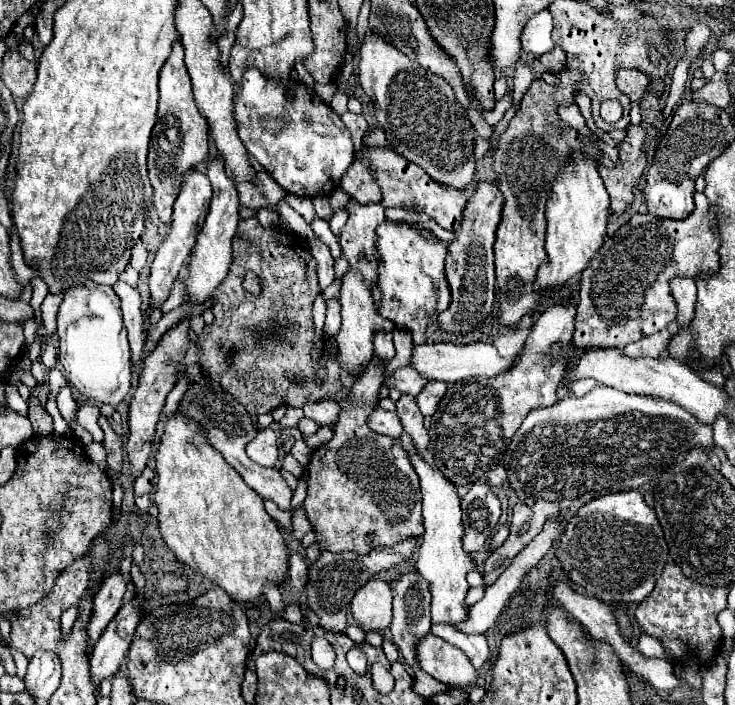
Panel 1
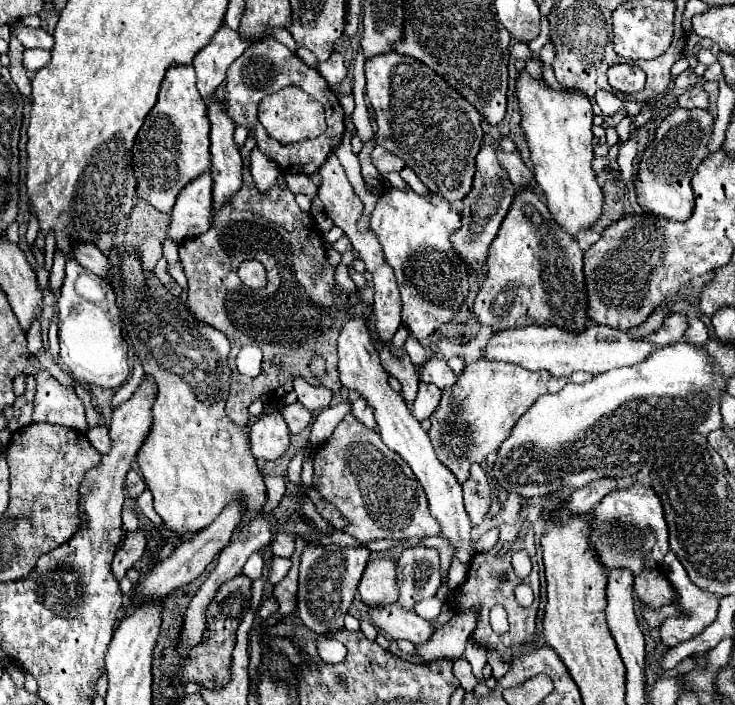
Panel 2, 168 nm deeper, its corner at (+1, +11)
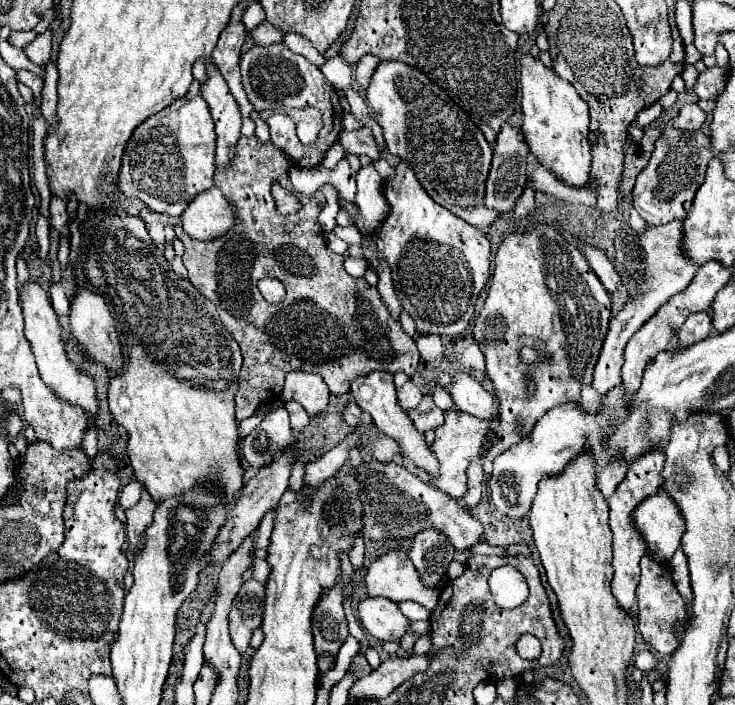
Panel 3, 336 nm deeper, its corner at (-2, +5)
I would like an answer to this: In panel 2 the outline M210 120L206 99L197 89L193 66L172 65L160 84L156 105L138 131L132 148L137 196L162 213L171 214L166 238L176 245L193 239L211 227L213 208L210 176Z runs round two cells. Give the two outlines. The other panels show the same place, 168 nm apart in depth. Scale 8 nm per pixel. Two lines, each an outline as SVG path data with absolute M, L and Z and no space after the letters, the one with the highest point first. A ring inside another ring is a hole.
M186 64L172 65L164 74L156 105L146 116L132 148L137 196L158 211L171 214L180 190L202 173L209 172L209 134L210 120L206 99L197 89L194 67Z
M202 173L197 179L188 182L178 193L171 212L166 238L176 245L193 239L211 227L213 208L212 176Z

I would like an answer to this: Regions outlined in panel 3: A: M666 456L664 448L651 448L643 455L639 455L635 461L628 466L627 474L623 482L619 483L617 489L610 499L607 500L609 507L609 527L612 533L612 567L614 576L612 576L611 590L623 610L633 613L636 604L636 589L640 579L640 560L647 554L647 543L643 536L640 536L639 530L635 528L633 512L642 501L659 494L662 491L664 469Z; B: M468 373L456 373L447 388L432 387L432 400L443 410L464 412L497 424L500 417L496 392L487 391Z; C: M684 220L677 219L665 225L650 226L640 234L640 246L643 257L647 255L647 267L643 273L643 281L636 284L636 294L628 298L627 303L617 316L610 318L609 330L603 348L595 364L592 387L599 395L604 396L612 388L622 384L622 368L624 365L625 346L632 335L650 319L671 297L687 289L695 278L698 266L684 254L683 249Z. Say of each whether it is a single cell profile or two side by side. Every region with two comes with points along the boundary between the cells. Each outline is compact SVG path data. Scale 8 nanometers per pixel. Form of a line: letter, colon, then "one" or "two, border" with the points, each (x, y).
A: one
B: two, border (447, 388), (451, 399), (461, 411)
C: one

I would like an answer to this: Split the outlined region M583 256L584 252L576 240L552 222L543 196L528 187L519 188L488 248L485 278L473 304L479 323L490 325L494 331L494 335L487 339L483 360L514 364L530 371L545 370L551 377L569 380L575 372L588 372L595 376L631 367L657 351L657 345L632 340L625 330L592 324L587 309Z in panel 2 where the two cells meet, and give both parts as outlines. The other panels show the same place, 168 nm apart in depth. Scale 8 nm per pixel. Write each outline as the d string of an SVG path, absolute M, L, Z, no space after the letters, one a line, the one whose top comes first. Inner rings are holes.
M528 187L519 188L488 248L485 278L473 304L475 317L494 332L529 325L556 325L573 332L587 329L592 322L587 309L583 256L576 240L552 222L543 196Z
M591 324L587 329L579 332L567 331L556 325L529 325L515 329L494 332L487 339L483 360L514 364L530 371L545 370L551 377L569 380L575 372L588 372L593 376L622 367L631 367L644 361L657 351L658 346L643 340L632 340L625 330L614 329L607 325Z

